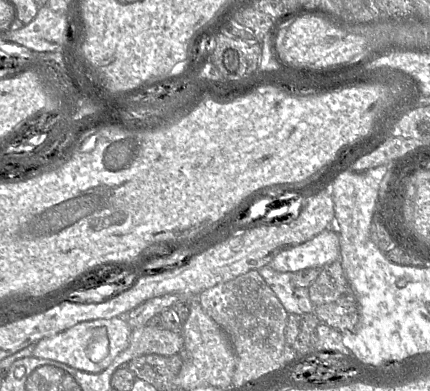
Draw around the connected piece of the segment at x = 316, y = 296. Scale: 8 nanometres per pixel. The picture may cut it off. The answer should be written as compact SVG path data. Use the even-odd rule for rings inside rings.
M340 261L323 267L308 291L314 306L331 303L343 295L351 294L351 287Z

